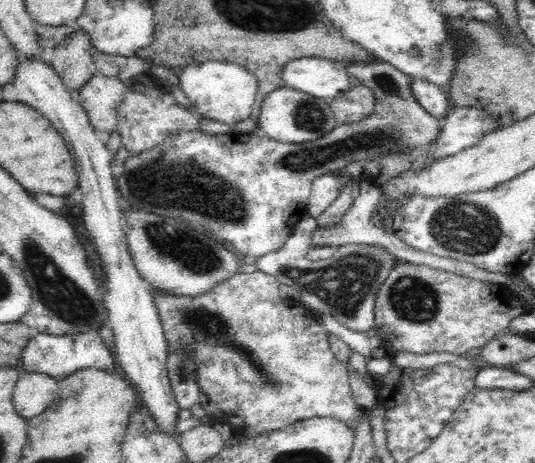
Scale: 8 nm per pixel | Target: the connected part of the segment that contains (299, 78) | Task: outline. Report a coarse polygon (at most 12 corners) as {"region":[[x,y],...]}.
{"region":[[323,57],[285,64],[286,87],[337,98],[353,88],[345,64]]}

